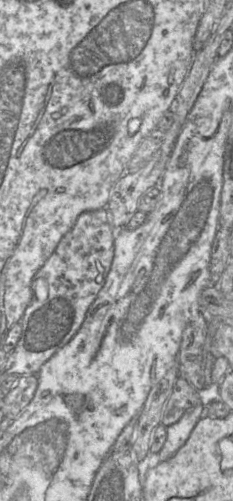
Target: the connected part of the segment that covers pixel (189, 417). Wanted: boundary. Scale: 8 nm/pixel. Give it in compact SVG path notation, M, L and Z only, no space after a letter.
M202 402L189 409L178 422L167 427L167 439L158 453L160 462L170 459L188 440L197 422L204 416Z

